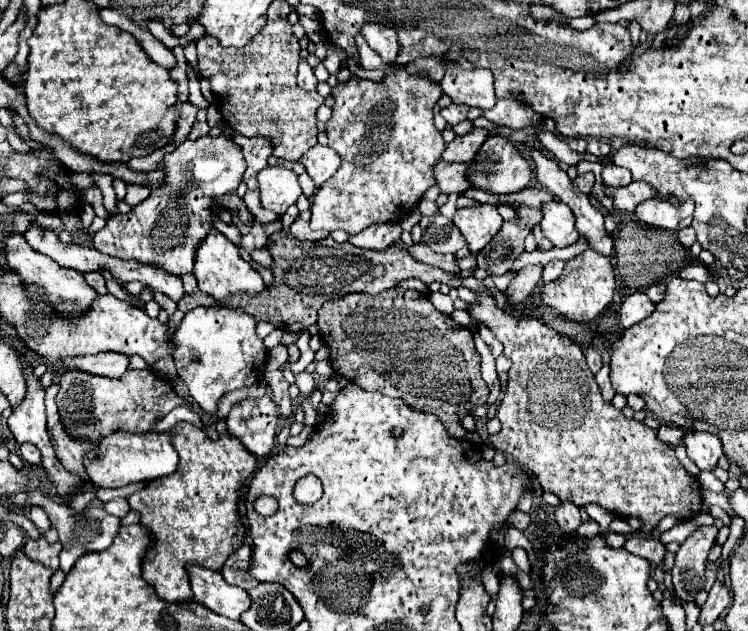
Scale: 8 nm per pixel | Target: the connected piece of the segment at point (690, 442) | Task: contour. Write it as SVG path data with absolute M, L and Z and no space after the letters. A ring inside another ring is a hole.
M689 431L683 439L687 457L695 461L695 465L701 471L713 471L717 465L717 459L723 453L723 447L719 443L719 437L705 431Z

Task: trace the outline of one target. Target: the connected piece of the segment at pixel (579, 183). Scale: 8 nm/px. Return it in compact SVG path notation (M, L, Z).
M593 173L577 175L577 177L573 179L573 185L575 185L575 187L581 191L581 193L585 193L585 195L589 195L589 193L591 193L593 183L595 183L595 175L593 175Z

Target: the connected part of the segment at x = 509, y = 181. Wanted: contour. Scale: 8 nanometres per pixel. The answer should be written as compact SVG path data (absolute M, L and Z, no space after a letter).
M491 135L479 155L475 157L473 163L469 163L471 171L469 171L469 179L473 183L473 187L485 189L485 191L493 191L493 193L517 193L523 191L529 181L531 181L531 165L527 163L527 159L521 155L521 151L507 139L501 135Z

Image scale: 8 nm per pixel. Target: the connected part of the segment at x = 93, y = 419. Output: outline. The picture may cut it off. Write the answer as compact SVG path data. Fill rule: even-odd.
M129 369L119 379L89 375L85 371L65 371L59 379L59 413L65 429L75 439L89 439L99 443L105 435L125 429L135 433L147 433L161 417L179 405L187 405L173 387L153 371Z

